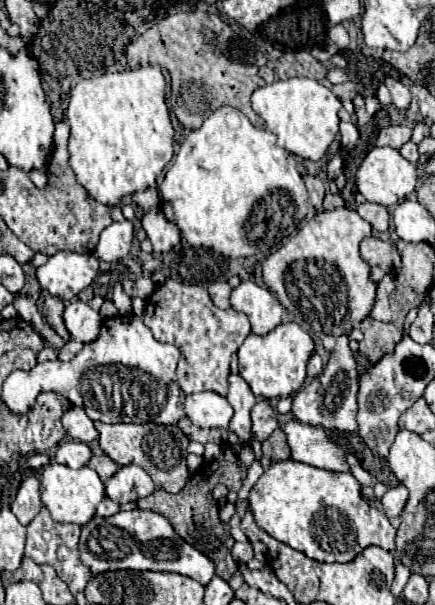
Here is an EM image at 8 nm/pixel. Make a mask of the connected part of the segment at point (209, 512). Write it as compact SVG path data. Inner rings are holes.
M224 449L224 455L216 461L210 463L210 469L200 469L196 471L190 481L182 487L180 493L172 495L166 493L162 489L154 491L150 497L138 499L138 507L140 509L150 509L156 513L162 513L174 527L174 531L184 539L190 541L192 547L196 547L200 553L206 553L206 557L210 557L216 565L216 575L222 579L230 579L232 573L238 569L236 561L232 559L232 545L234 539L230 535L230 525L222 523L216 515L216 501L212 497L212 489L222 481L222 479L232 479L235 483L235 491L238 492L242 487L242 481L246 479L246 467L242 465L242 461L234 455L232 449Z

